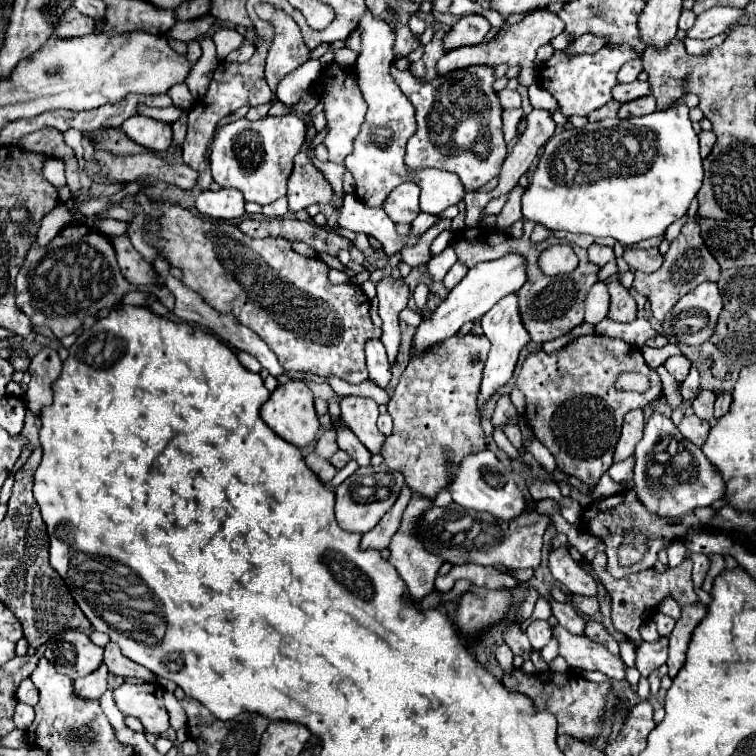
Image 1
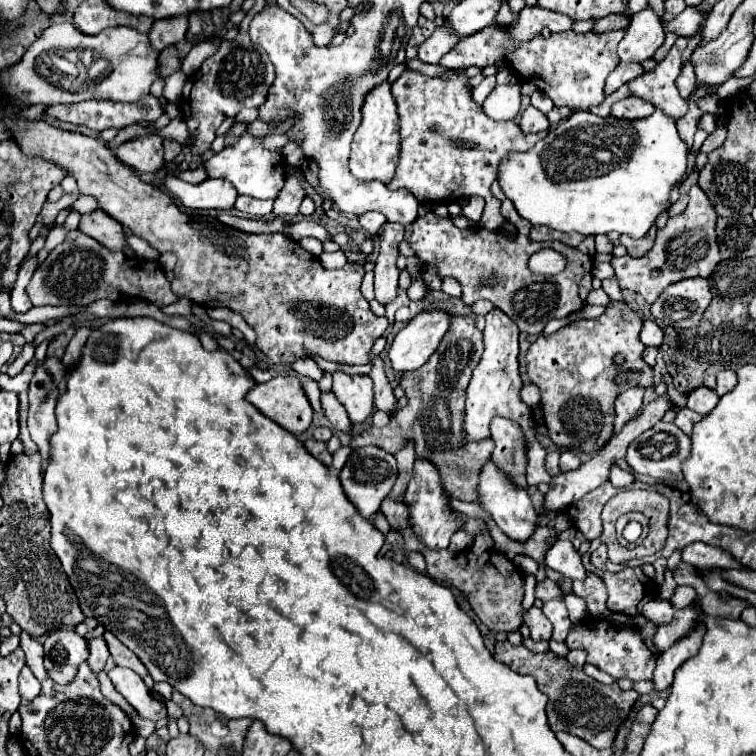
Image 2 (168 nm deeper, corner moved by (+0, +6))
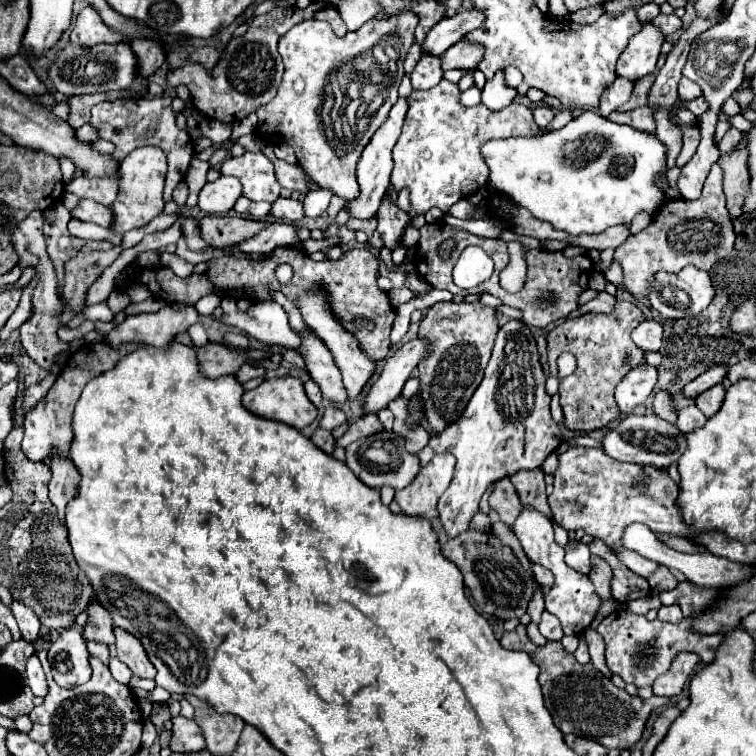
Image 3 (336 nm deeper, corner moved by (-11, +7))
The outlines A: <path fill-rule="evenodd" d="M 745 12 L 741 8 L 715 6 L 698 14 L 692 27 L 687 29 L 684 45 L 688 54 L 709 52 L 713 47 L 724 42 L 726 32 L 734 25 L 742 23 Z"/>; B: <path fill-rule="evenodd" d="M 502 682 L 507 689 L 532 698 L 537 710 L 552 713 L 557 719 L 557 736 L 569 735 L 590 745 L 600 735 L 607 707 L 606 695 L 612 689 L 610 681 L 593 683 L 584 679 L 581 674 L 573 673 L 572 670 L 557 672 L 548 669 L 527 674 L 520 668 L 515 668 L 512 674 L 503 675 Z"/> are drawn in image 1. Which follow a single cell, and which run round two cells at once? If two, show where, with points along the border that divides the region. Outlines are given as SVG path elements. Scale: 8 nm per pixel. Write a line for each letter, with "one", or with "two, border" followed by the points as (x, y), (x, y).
A: two, border (725, 33), (714, 35), (708, 39), (687, 38)
B: one

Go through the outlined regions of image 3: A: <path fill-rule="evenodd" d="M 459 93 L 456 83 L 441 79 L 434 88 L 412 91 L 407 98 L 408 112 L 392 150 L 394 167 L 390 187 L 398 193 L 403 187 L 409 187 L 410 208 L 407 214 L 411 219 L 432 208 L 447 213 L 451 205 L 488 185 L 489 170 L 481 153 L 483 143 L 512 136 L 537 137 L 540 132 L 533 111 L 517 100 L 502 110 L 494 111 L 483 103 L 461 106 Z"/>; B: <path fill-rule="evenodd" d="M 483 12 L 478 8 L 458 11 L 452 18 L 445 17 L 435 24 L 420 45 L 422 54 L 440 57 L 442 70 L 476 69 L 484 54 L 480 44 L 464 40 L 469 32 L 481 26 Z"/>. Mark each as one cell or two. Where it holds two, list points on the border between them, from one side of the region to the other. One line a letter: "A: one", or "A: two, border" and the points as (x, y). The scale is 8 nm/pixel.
A: one
B: two, border (463, 40), (460, 39), (453, 43), (439, 56)

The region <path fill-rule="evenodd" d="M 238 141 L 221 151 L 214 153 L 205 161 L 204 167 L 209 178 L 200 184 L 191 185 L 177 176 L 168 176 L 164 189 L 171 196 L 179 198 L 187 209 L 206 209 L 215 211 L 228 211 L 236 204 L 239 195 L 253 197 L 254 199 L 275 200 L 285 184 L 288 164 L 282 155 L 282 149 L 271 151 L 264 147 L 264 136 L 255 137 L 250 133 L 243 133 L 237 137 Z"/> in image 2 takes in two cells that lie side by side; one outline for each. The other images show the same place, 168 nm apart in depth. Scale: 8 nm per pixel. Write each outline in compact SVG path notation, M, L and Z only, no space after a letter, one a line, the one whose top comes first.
M243 133L237 137L238 141L221 151L214 153L205 161L204 167L209 178L225 179L236 186L239 195L253 197L254 199L275 200L285 184L288 164L282 155L282 149L271 151L264 147L264 136L255 137L250 133Z
M168 176L163 187L190 210L228 211L234 207L239 196L235 185L219 178L207 178L198 185L191 185L177 176Z

